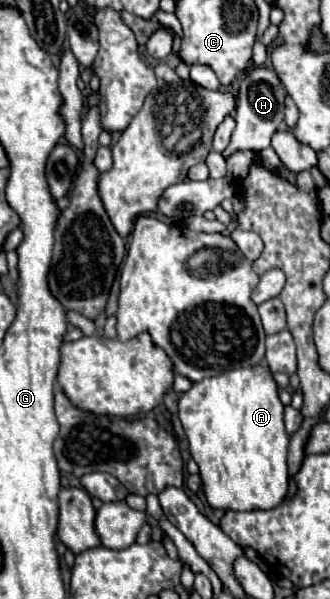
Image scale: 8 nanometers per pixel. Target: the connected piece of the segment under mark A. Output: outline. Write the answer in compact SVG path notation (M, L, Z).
M266 365L232 369L194 383L178 403L192 459L200 467L204 493L214 509L274 509L288 493L288 441L284 405Z

